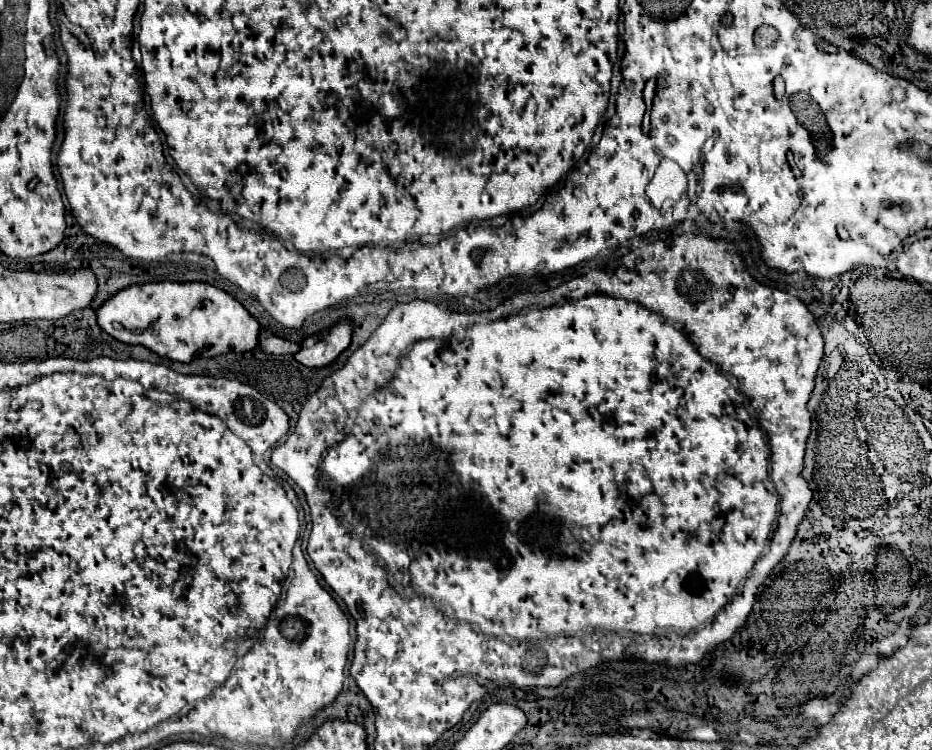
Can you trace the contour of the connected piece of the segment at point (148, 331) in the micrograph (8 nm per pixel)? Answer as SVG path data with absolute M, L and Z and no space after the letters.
M145 283L133 285L109 297L97 309L97 323L111 337L143 345L163 359L189 363L195 353L209 345L209 357L232 351L251 351L257 347L261 325L229 293L209 283Z

